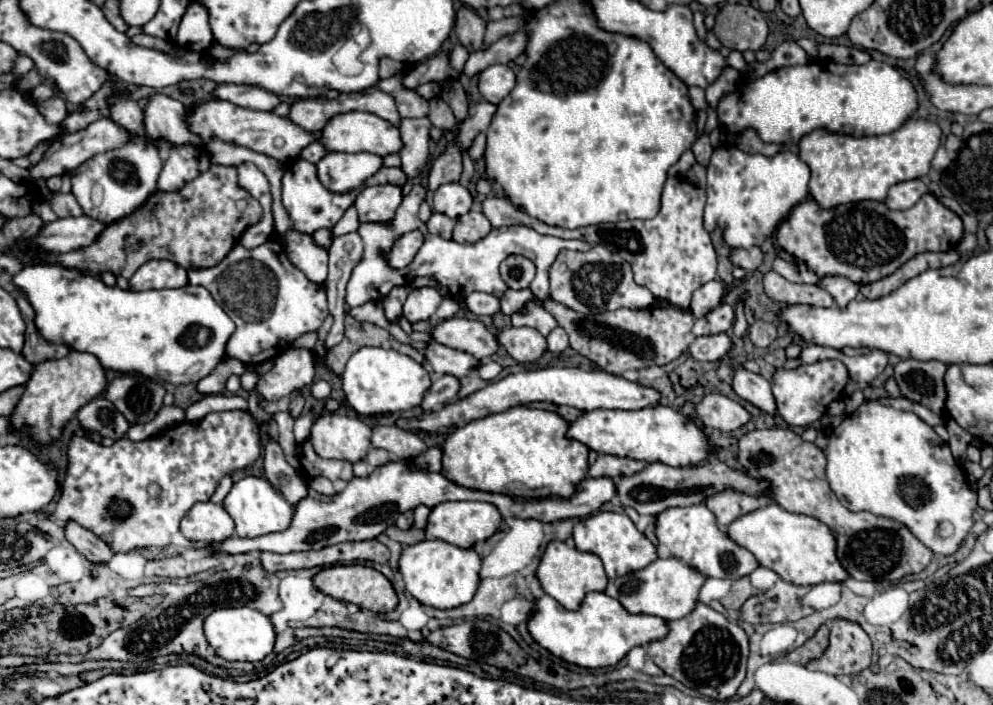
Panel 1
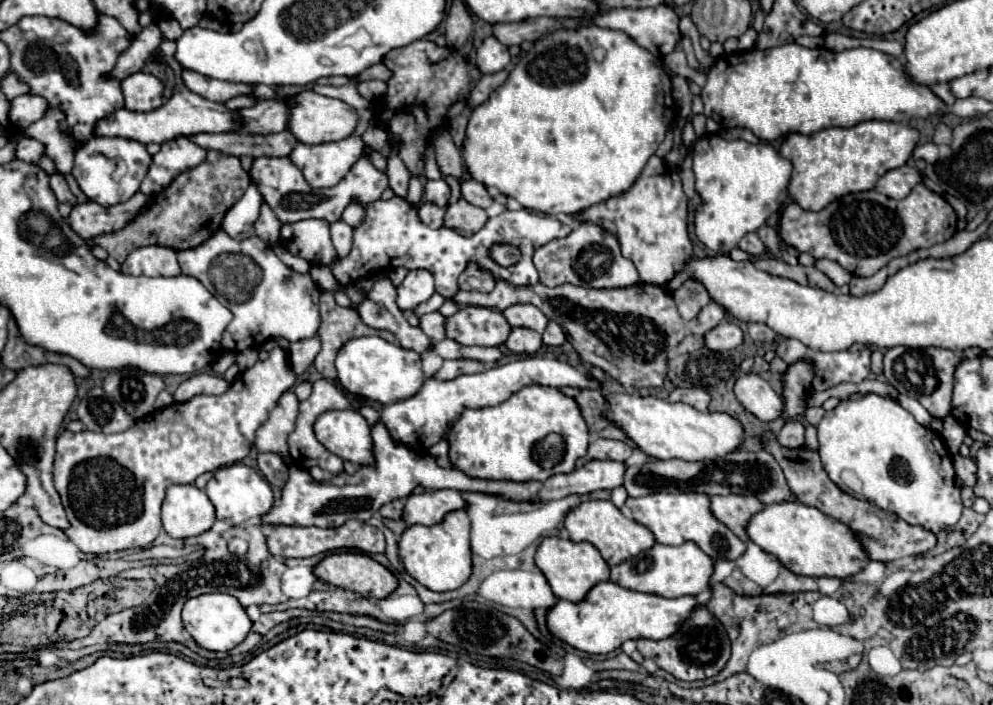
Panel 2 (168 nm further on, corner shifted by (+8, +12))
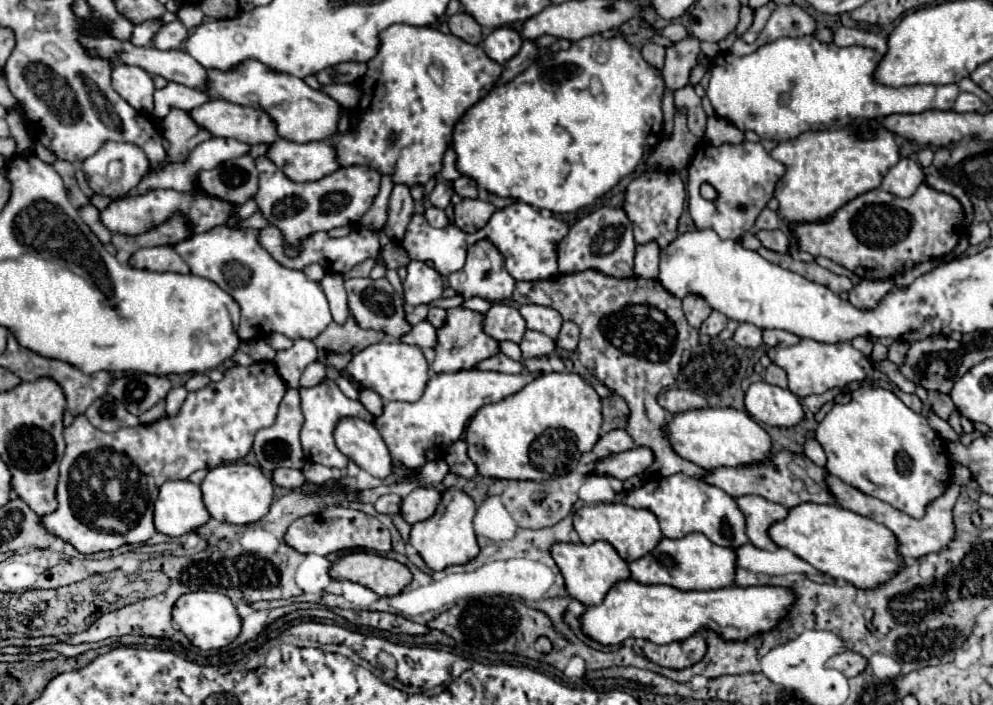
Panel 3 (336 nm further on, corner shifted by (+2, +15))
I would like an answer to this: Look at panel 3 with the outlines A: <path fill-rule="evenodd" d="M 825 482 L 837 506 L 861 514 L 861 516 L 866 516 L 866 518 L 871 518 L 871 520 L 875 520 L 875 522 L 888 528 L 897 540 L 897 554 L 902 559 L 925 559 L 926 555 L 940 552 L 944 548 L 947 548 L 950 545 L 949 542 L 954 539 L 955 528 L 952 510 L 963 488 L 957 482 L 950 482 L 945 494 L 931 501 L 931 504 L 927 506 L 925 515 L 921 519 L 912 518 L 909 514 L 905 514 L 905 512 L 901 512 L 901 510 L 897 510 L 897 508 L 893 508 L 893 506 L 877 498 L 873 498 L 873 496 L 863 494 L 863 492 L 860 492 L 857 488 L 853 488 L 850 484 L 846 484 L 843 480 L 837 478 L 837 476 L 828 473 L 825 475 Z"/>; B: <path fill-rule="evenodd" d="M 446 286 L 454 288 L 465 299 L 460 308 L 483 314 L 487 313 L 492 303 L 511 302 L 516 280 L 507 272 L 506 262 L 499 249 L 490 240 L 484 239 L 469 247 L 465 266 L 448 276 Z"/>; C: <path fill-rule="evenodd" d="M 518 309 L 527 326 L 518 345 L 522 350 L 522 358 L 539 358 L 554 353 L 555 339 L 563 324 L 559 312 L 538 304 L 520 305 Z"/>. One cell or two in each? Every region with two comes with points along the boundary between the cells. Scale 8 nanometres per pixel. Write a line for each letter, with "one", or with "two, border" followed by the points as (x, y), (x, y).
A: one
B: two, border (465, 299), (475, 295), (491, 303)
C: two, border (527, 329), (542, 331), (554, 339)

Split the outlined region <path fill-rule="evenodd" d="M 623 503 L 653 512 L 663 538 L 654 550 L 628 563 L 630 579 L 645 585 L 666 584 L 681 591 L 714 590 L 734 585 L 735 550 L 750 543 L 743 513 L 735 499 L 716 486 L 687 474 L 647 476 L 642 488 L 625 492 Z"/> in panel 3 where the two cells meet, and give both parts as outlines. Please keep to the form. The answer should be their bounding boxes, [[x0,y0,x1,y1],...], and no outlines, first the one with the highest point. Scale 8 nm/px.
[[623,474,750,551],[628,532,736,591]]

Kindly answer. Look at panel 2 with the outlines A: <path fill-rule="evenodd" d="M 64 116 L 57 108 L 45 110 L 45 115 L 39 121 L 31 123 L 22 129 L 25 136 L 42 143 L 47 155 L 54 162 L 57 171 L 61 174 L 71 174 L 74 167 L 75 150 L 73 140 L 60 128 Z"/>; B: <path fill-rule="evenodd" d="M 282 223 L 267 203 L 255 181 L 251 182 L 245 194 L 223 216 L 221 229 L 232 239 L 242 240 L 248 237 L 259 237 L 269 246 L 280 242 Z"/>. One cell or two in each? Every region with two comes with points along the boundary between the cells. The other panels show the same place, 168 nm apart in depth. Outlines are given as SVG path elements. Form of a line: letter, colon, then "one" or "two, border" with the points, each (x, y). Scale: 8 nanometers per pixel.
A: one
B: two, border (263, 202), (260, 205), (258, 217), (254, 222), (254, 233), (256, 235)

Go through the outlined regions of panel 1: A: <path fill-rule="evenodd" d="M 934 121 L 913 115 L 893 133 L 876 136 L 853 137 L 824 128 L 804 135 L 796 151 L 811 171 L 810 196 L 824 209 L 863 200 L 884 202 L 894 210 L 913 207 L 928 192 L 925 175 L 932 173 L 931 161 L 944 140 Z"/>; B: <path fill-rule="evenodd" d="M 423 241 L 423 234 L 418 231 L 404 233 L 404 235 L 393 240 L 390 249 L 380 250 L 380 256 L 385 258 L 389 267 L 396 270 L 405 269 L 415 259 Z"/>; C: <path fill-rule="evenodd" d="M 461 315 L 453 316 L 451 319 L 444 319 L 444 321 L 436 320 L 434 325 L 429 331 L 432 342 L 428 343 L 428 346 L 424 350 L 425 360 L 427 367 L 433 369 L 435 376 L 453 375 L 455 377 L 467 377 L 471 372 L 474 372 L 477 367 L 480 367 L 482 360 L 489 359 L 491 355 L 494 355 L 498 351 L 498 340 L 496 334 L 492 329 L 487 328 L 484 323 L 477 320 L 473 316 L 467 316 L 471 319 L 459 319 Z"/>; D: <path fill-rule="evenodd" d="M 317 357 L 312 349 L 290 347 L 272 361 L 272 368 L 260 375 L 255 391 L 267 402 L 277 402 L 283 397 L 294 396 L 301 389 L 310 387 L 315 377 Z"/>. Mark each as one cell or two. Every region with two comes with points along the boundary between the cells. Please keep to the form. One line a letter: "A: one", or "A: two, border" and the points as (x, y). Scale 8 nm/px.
A: two, border (924, 179), (921, 177), (912, 178), (893, 184), (888, 189), (884, 201)
B: one
C: two, border (432, 341), (435, 340), (446, 346), (464, 350), (481, 360)
D: one

